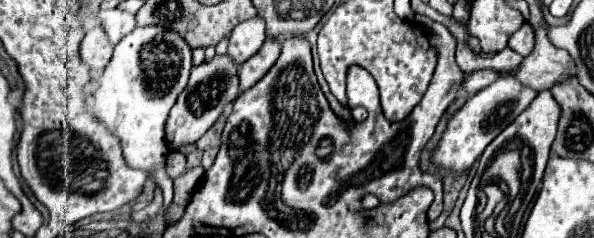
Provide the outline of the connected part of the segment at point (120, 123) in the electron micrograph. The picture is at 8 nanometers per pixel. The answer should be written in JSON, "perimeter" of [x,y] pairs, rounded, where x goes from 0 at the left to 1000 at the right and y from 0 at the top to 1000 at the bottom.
{"perimeter":[[[239,109],[195,185],[192,235],[165,319],[165,370],[155,387],[155,479],[202,580],[215,697],[256,723],[273,794],[278,882],[291,840],[291,769],[276,714],[283,647],[276,521],[316,345],[320,286],[323,202],[300,134],[273,109]]]}

